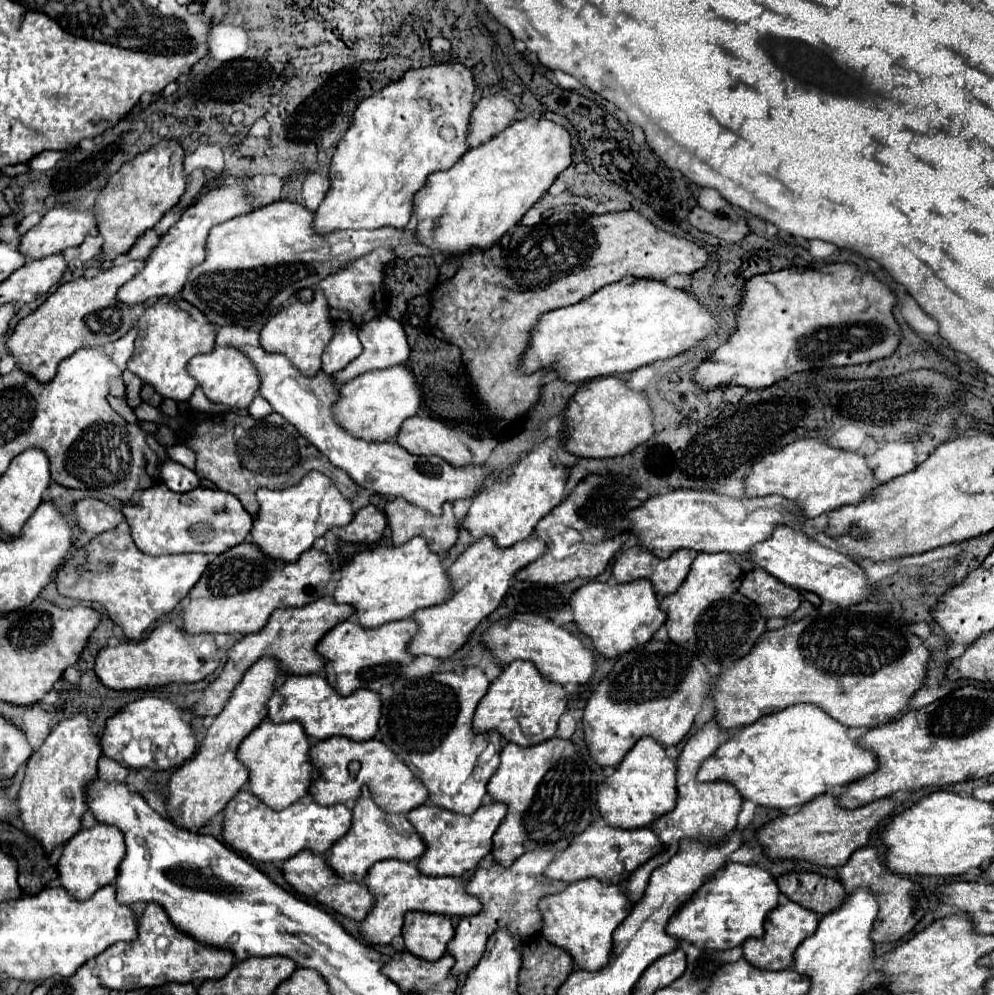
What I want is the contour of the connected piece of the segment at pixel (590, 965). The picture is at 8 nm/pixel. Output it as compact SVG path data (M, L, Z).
M597 878L577 880L559 894L549 894L539 902L543 914L543 934L555 946L567 950L575 964L583 970L599 970L607 966L613 950L613 930L627 918L631 900L623 886L601 884Z

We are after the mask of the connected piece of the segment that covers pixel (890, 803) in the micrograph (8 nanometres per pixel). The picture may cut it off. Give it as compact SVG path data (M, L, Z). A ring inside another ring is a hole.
M821 794L809 804L805 804L799 812L771 820L757 832L757 840L771 860L797 858L821 866L843 866L857 848L863 848L869 842L877 826L881 826L881 822L893 814L895 806L895 800L881 798L871 804L849 810L839 804L839 798L835 794Z

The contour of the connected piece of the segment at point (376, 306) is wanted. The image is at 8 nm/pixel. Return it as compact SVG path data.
M379 248L373 250L371 254L353 260L345 270L339 270L331 276L327 276L325 280L319 282L319 288L325 292L329 306L335 310L347 310L351 312L351 320L361 326L365 322L369 322L371 318L379 316L385 308L385 300L383 300L383 266L387 262L391 262L395 258L391 248Z

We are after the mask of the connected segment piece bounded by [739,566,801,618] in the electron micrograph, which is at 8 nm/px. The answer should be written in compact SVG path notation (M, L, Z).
M759 566L745 572L739 590L741 590L741 594L745 594L753 602L757 602L757 606L765 618L789 616L801 604L801 596L797 592L797 588L791 588L791 586L775 580L771 574L767 574Z

